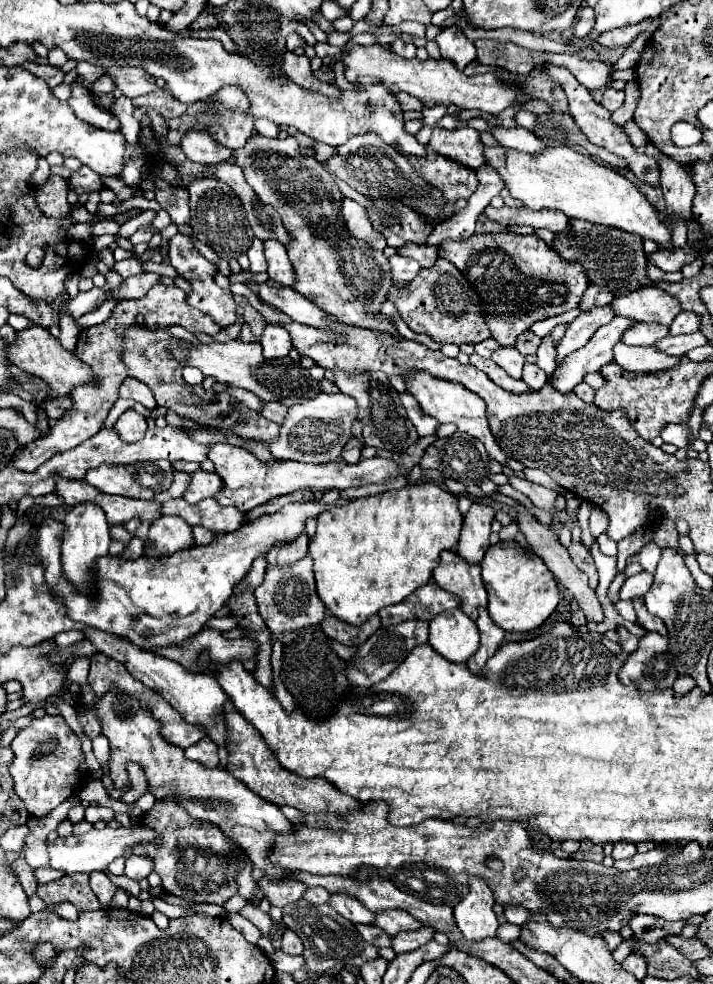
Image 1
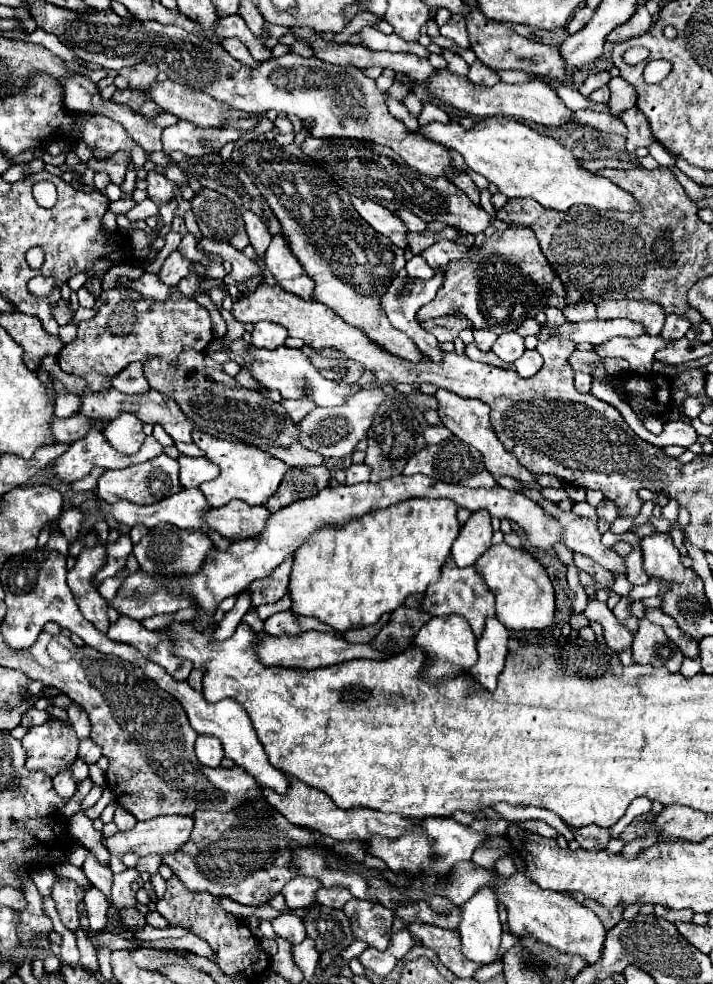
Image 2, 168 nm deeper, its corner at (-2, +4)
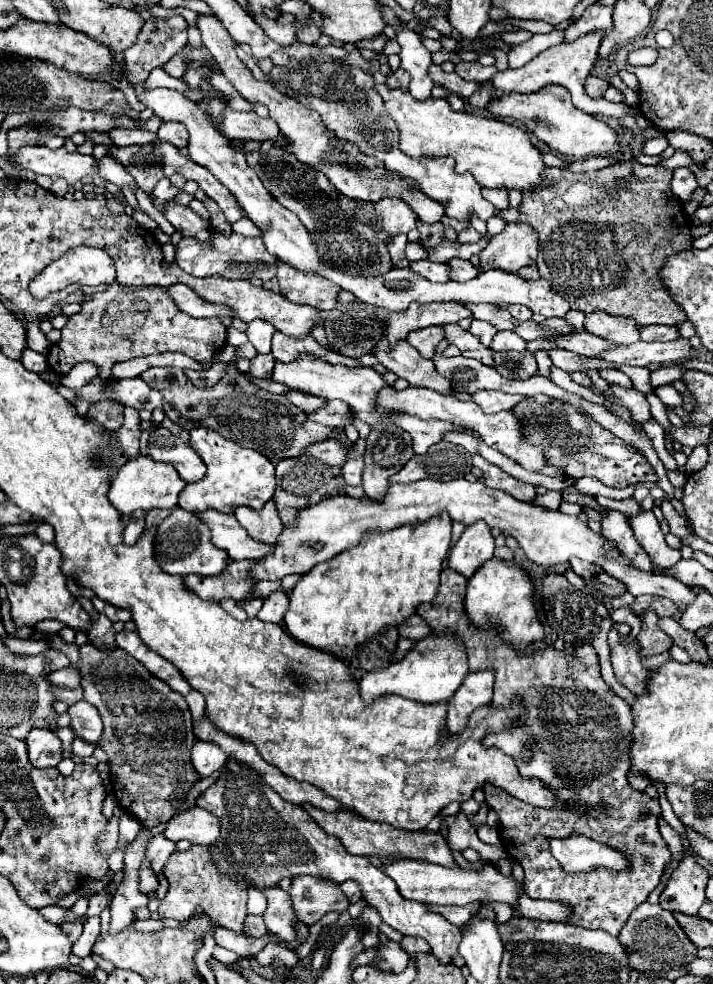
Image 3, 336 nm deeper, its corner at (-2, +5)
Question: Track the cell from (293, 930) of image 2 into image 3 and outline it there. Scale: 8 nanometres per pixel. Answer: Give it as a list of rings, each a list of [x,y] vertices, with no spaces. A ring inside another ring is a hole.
[[[269,886],[269,888],[263,888],[261,892],[267,898],[267,910],[263,914],[267,930],[291,942],[295,938],[295,930],[293,930],[295,912],[293,912],[289,894],[283,892],[279,886]]]

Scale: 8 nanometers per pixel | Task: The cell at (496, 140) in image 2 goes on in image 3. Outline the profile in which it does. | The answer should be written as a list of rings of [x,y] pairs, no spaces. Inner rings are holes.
[[[375,84],[383,98],[387,114],[399,130],[399,148],[411,158],[453,158],[457,172],[469,172],[487,188],[537,188],[543,180],[541,152],[531,144],[529,134],[501,120],[483,118],[467,112],[455,112],[445,98],[417,100],[407,90],[393,90],[385,84]]]

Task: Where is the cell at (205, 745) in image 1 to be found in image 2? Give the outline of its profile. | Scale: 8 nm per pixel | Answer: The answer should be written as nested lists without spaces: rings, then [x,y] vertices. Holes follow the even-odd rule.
[[[199,735],[195,741],[195,755],[203,765],[219,767],[219,761],[223,759],[221,741],[213,735]]]

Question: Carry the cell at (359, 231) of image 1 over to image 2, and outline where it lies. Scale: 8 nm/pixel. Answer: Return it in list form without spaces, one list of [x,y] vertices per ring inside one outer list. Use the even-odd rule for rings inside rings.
[[[351,195],[351,203],[355,207],[355,211],[381,235],[389,237],[393,241],[393,245],[405,249],[407,247],[407,239],[405,239],[405,233],[407,233],[407,227],[403,225],[403,221],[399,217],[395,217],[389,209],[381,207],[379,203],[375,201],[365,201],[365,199],[359,199],[359,197],[353,197]]]

